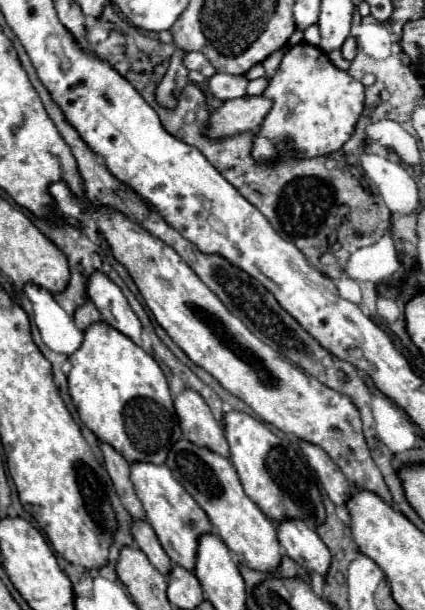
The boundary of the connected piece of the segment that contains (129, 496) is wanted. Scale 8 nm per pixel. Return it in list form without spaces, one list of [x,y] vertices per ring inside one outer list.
[[[99,443],[103,457],[105,457],[105,469],[113,481],[113,487],[117,491],[117,497],[121,499],[123,507],[133,515],[133,517],[145,517],[141,501],[135,497],[131,479],[129,479],[129,463],[123,459],[121,453],[117,453],[109,443]]]

